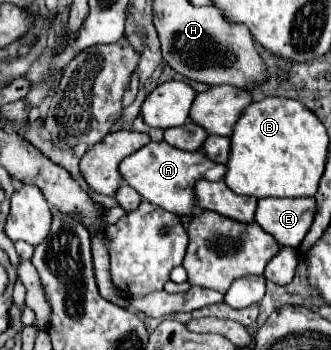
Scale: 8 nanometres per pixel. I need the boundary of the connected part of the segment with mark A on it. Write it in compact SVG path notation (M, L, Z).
M149 142L131 156L127 156L119 164L121 176L131 184L143 198L153 202L159 208L165 208L167 212L179 214L179 216L191 216L193 208L197 208L197 196L195 196L195 182L205 180L223 180L225 176L225 164L215 164L213 160L207 160L203 156L203 150L187 152L169 146L167 142Z

